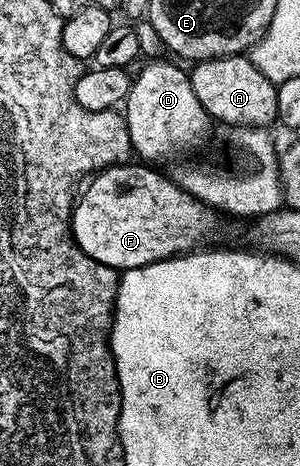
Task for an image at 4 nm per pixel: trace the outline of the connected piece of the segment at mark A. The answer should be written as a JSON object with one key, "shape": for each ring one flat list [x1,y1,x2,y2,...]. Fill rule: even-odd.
{"shape":[[248,54,202,59,189,71,191,89,210,120,231,123,235,129,265,129,277,123,277,84,263,77]]}

